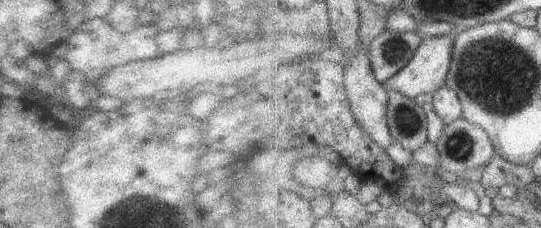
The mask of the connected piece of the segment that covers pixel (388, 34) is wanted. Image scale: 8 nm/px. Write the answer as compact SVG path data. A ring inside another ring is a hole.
M387 30L379 35L371 45L371 61L374 73L380 83L389 82L404 70L417 54L425 41L422 33Z

